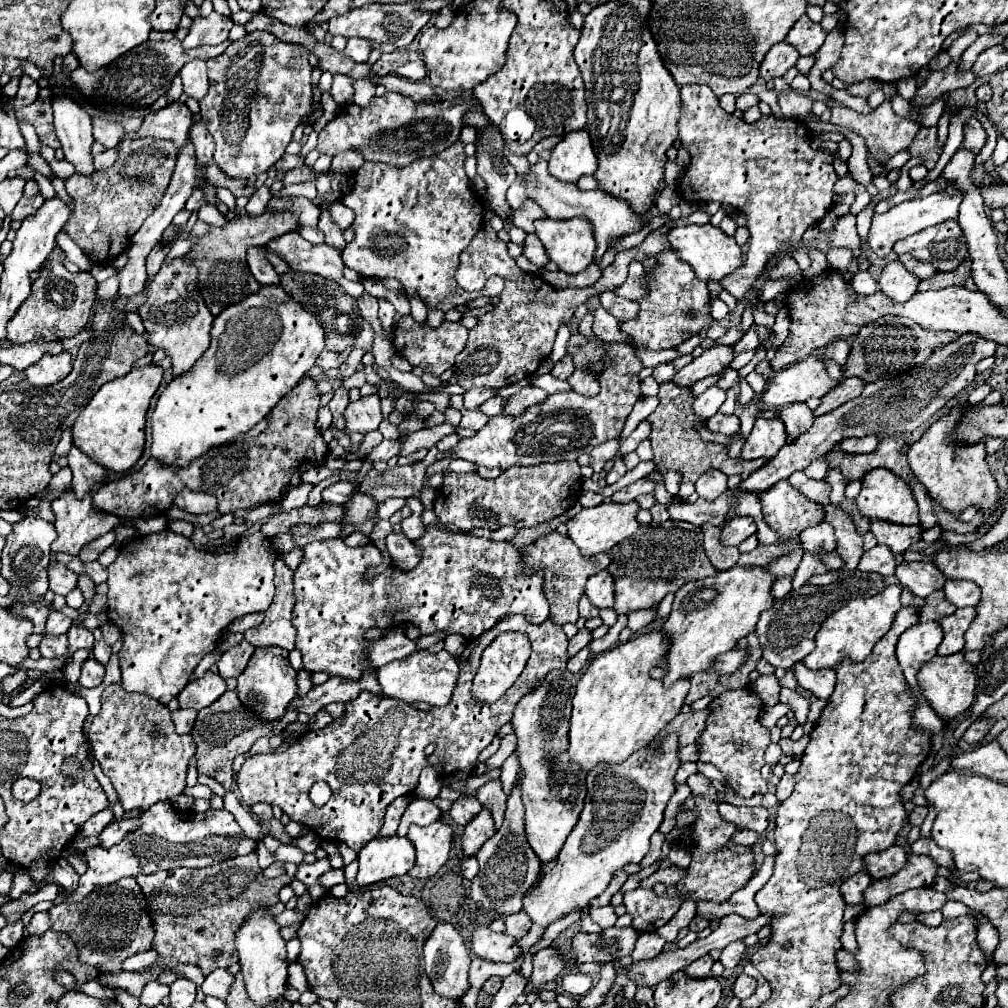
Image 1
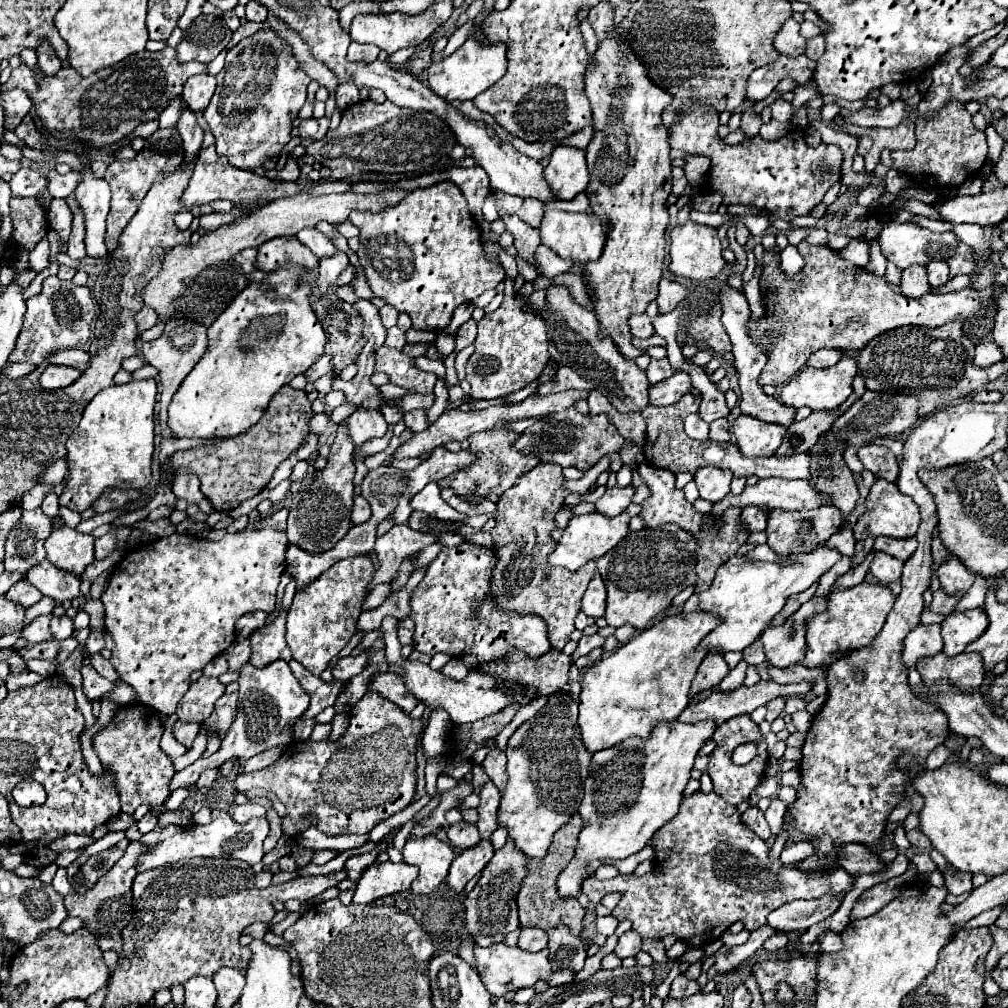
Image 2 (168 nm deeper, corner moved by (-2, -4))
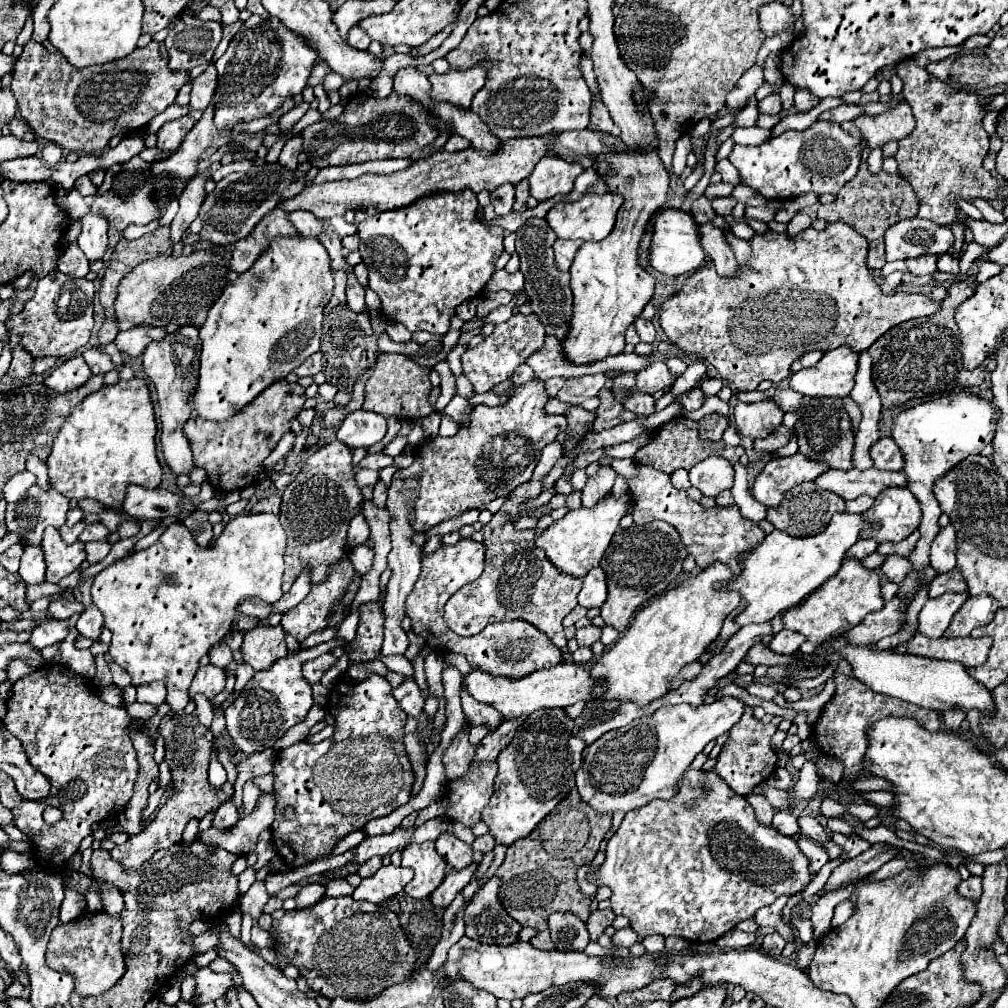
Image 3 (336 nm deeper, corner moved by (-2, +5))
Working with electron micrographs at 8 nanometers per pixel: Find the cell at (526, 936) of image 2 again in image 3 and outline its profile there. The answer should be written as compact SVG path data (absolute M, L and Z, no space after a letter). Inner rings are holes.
M545 930L545 932L539 932L537 936L533 936L531 938L531 944L535 946L535 948L539 948L539 950L553 950L555 946L553 946L553 942L551 942L551 938L549 938L549 932Z

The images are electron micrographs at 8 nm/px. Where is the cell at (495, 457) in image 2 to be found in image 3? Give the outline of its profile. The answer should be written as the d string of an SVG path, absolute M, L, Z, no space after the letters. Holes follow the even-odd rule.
M533 378L531 382L515 388L515 394L499 408L489 408L485 404L479 404L473 408L469 426L463 426L453 438L427 438L423 444L415 448L415 462L405 468L407 476L419 474L419 492L415 502L415 516L413 516L413 528L417 532L427 532L429 528L451 520L453 516L461 516L463 512L471 508L487 506L491 500L507 496L513 488L527 482L541 458L541 450L555 442L557 434L565 430L567 416L549 416L543 406L549 400L549 394L545 390L545 382L539 378Z

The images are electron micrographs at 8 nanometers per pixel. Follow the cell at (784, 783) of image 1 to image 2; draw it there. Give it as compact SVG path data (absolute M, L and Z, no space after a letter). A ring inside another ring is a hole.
M773 799L771 805L769 805L769 809L765 811L765 819L767 819L767 823L769 823L773 835L779 833L781 825L783 825L783 817L785 817L785 805L783 805L783 801Z

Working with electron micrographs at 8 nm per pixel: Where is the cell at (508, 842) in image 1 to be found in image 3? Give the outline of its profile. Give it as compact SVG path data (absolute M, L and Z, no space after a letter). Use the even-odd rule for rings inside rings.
M489 878L465 906L465 934L483 944L513 944L521 924L511 920L499 902L499 880Z

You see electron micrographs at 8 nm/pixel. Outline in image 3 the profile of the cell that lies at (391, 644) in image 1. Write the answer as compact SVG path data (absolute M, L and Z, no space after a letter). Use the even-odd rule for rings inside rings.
M331 652L321 654L319 658L309 660L309 662L303 664L303 676L305 676L311 684L315 684L315 682L319 682L319 680L323 678L323 674L325 674L335 662L337 662L337 658L335 658Z

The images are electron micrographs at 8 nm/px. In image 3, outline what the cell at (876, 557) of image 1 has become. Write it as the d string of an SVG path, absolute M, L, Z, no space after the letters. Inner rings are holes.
M891 554L885 558L881 570L885 572L885 576L889 578L889 582L899 584L911 570L911 562L907 558L899 558L897 554Z

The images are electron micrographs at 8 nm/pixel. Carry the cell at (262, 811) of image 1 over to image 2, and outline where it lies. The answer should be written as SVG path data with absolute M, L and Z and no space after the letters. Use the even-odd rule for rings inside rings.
M245 803L245 805L231 805L227 809L227 813L231 815L233 821L237 823L247 823L253 817L265 817L265 807L257 805L257 803Z

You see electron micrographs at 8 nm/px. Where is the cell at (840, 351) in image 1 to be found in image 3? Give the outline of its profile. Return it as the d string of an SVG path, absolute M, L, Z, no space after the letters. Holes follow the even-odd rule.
M811 350L811 352L803 354L799 360L793 362L791 372L797 372L797 370L803 370L803 368L811 368L811 366L815 366L815 364L821 360L823 354L825 354L825 352L819 352L819 350Z

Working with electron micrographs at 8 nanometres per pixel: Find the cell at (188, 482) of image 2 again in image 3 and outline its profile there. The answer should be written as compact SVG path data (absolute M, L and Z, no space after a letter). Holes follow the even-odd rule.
M179 326L173 334L167 334L159 342L151 342L147 350L143 352L143 368L145 374L153 380L159 396L159 408L161 408L161 448L165 462L169 468L179 474L191 474L193 470L193 458L187 438L183 436L183 424L189 420L191 408L187 404L191 390L197 386L199 376L199 354L201 354L201 340L199 340L199 328L197 326Z

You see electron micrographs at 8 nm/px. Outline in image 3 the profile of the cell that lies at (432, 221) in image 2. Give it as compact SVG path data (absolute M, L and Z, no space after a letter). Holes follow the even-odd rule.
M465 189L455 194L429 194L403 210L385 210L383 214L355 212L357 234L361 238L359 252L369 268L369 288L381 298L383 314L405 324L411 332L427 330L433 334L449 332L449 318L455 308L483 292L495 272L495 262L503 254L503 238L491 236L477 218L478 200L475 193Z

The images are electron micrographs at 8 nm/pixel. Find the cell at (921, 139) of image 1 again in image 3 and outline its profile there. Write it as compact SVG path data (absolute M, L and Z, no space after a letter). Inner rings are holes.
M905 60L905 62L901 62L901 66L895 66L895 68L897 68L897 76L905 84L903 96L911 104L913 116L917 122L915 130L907 138L899 140L899 150L895 154L895 160L899 164L901 176L913 186L915 194L921 200L919 218L927 218L927 220L933 220L935 224L947 226L957 220L957 206L953 202L955 194L959 194L967 202L971 202L977 196L981 196L989 202L997 198L995 178L981 166L989 152L989 134L983 130L983 124L981 124L983 106L979 104L979 100L973 92L955 90L955 88L947 86L945 82L939 82L939 78L935 78L933 74L927 74L927 70L919 68L913 60Z

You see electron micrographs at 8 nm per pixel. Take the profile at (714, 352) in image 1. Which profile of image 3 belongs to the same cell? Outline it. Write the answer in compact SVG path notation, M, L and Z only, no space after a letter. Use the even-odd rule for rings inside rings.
M651 362L645 370L637 374L637 388L647 394L655 394L667 386L673 386L675 376L665 366L665 362Z

